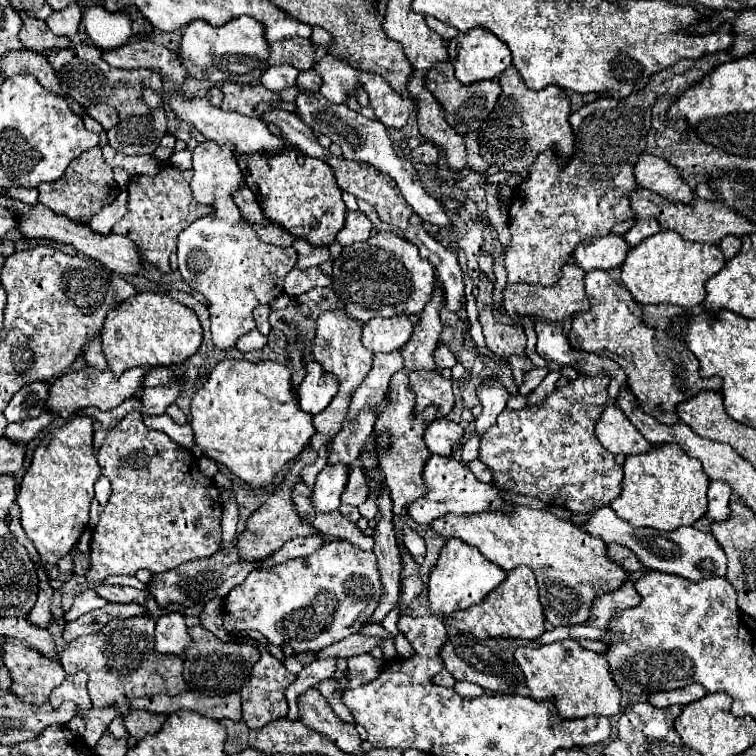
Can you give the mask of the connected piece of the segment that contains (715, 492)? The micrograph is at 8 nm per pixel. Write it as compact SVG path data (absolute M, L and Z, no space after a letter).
M712 481L710 489L708 489L708 511L706 517L710 521L720 521L726 519L730 509L728 509L728 501L730 501L732 489L726 481Z

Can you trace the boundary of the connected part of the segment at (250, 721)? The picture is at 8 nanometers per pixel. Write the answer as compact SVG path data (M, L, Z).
M262 651L260 661L252 667L252 675L250 675L248 683L244 683L244 687L240 689L240 697L242 697L242 721L250 729L262 729L268 723L286 717L288 703L286 703L284 691L294 681L296 681L296 675L288 673L280 659L276 659L270 653Z

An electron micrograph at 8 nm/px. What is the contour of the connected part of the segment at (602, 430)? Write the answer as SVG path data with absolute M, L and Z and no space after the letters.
M608 405L604 409L600 421L596 423L596 435L612 455L640 455L652 449L652 443L636 431L636 427L616 405Z

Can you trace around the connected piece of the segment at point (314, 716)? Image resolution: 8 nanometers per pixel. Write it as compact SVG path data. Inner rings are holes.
M308 689L298 701L298 709L300 709L300 721L306 727L326 735L344 753L364 755L362 741L354 725L340 721L318 689Z

